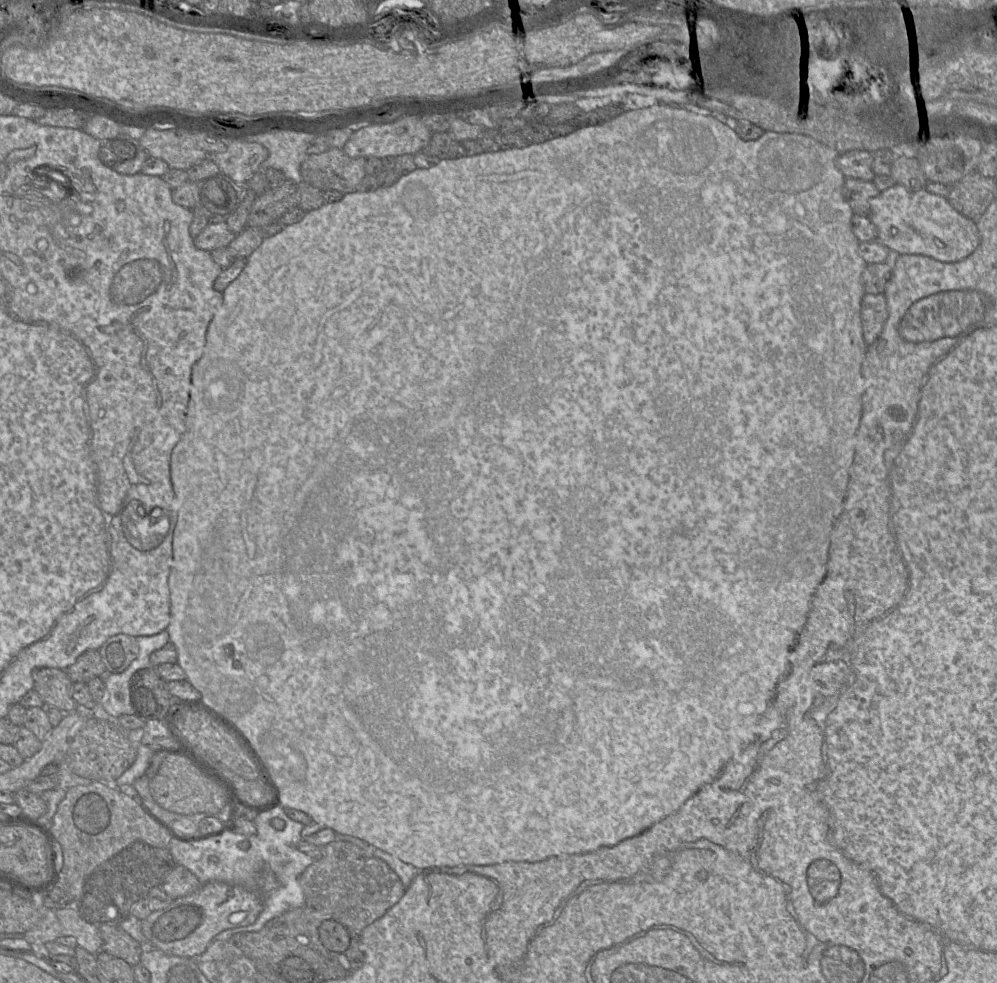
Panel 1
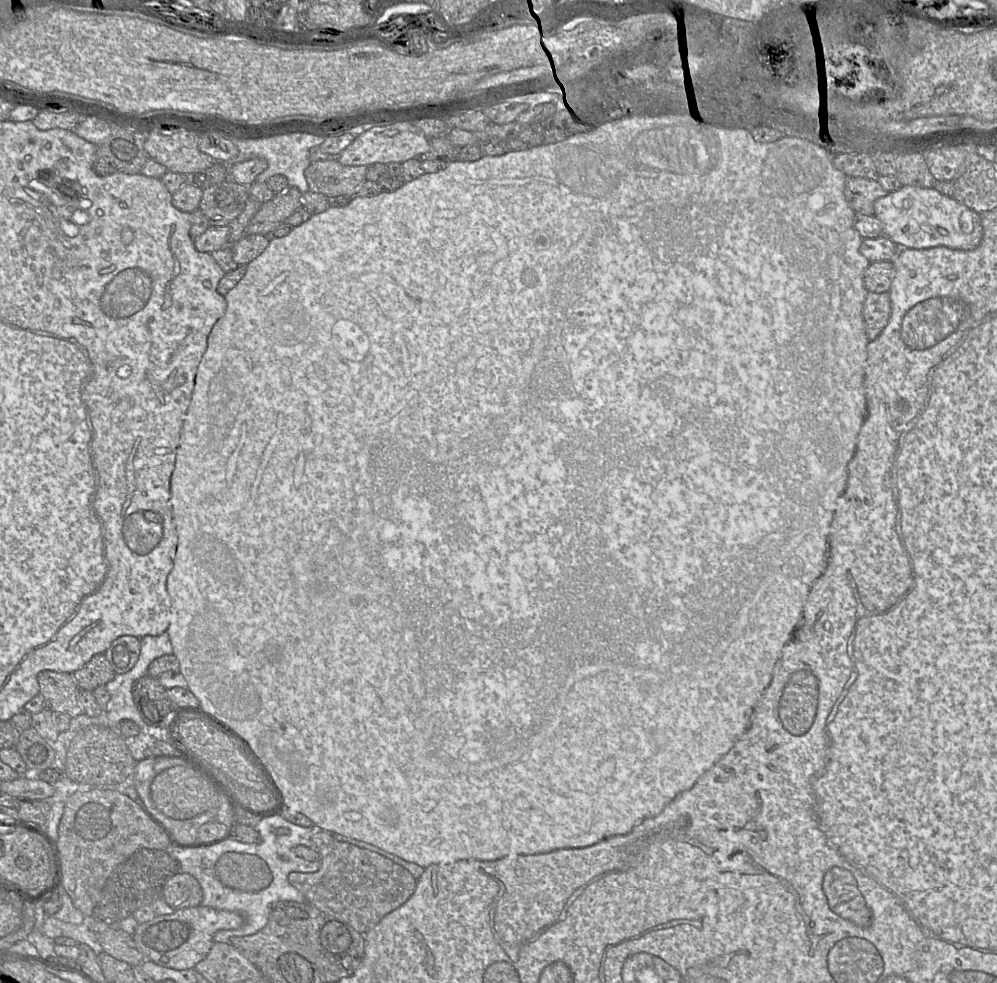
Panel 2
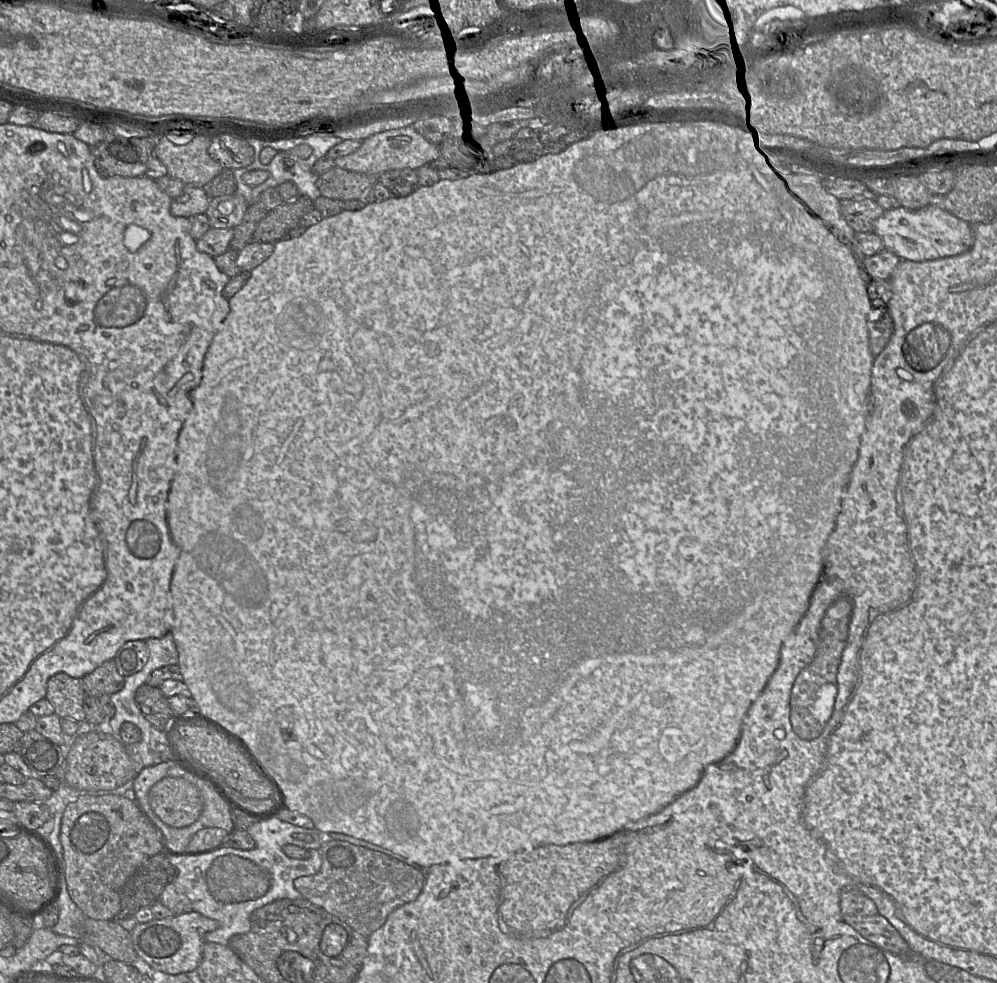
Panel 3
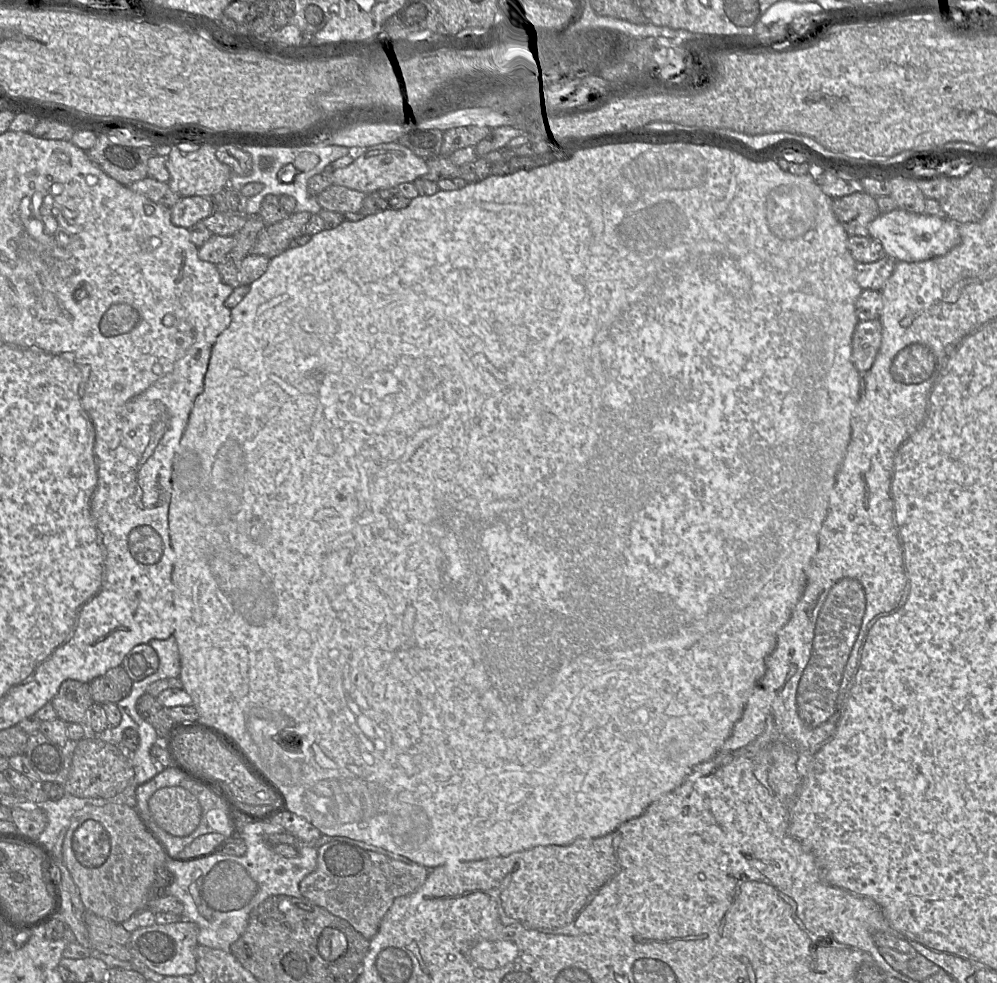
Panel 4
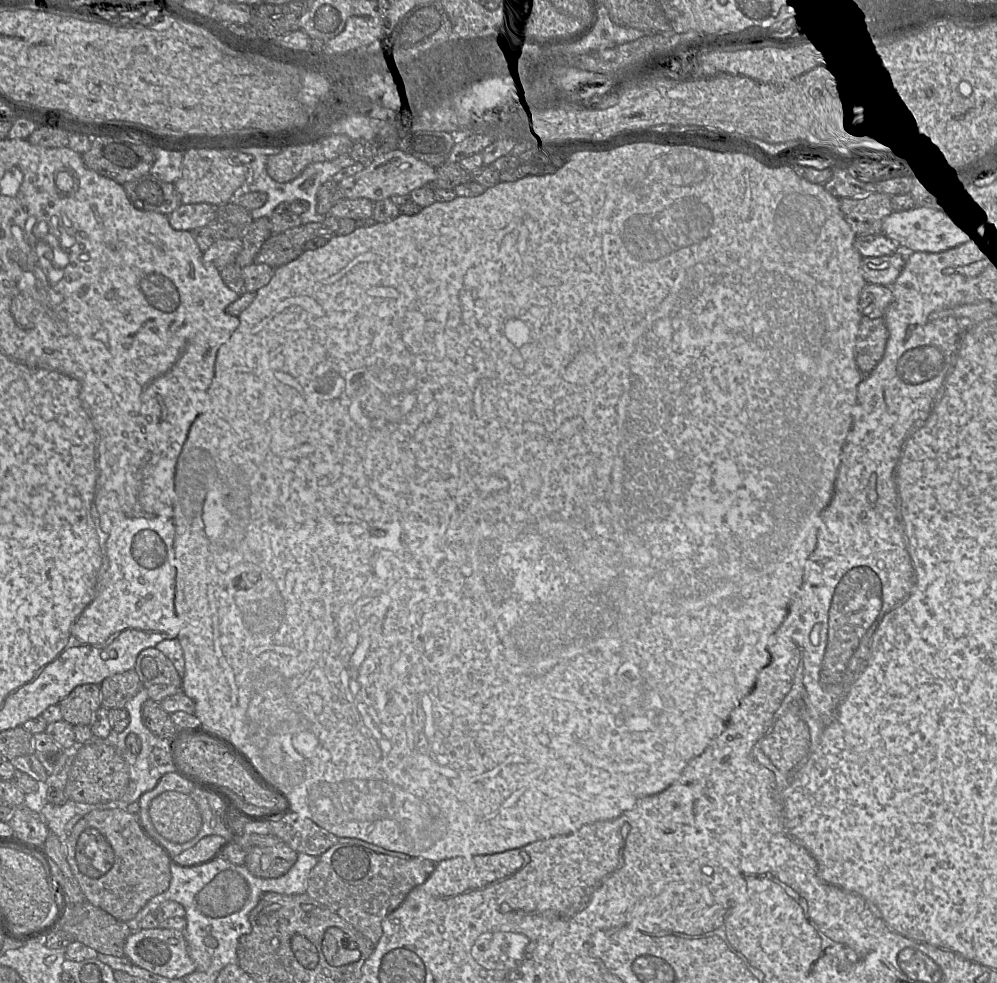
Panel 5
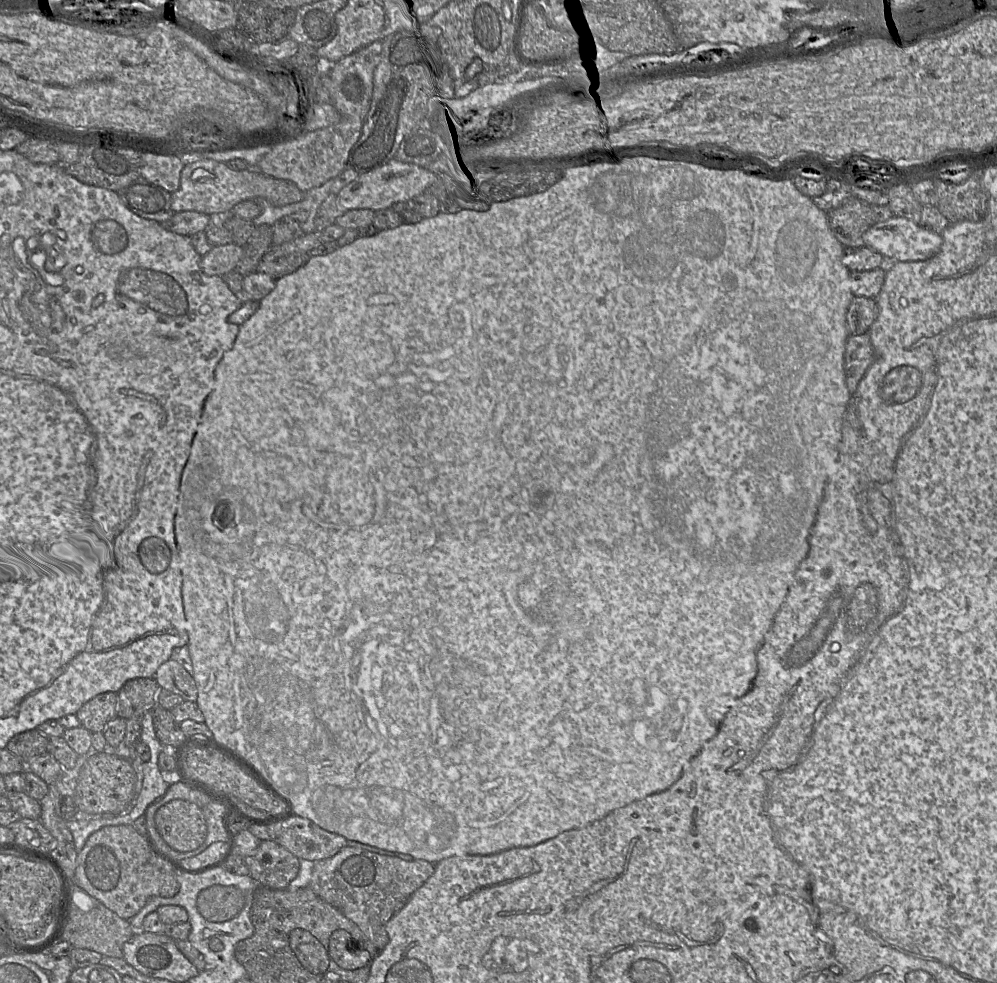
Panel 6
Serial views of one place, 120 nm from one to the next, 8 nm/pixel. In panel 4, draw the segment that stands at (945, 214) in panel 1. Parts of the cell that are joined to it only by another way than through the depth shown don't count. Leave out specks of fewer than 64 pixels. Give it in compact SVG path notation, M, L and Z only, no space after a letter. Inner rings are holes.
M896 208L880 213L868 226L868 234L878 240L884 254L895 261L919 262L942 256L960 243L959 224L927 213L916 214Z

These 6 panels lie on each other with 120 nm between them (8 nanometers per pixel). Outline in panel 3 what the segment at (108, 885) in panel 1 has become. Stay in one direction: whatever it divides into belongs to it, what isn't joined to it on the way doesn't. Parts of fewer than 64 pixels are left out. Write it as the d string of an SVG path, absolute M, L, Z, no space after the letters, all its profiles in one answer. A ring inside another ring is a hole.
M166 850L143 861L120 888L120 910L114 921L134 917L144 907L160 902L164 888L177 876L177 868L166 856Z

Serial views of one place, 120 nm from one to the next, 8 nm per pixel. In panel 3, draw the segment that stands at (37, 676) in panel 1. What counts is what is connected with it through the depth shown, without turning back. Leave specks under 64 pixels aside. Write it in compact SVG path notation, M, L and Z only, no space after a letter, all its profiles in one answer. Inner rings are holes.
M57 673L47 682L45 698L53 705L55 714L61 718L69 718L77 722L86 720L84 711L86 696L82 679Z

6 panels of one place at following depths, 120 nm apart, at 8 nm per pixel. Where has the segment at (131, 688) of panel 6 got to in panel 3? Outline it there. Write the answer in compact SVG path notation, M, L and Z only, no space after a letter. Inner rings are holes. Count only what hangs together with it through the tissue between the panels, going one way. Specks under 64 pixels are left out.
M109 660L82 678L82 684L87 696L112 695L123 689L125 677L119 672L114 660Z

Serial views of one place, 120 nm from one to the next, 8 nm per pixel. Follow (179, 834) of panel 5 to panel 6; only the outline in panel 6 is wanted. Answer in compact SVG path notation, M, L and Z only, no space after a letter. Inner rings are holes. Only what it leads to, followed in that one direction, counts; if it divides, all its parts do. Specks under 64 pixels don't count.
M174 799L156 812L155 824L163 840L174 850L189 852L200 847L207 837L207 824L197 804Z

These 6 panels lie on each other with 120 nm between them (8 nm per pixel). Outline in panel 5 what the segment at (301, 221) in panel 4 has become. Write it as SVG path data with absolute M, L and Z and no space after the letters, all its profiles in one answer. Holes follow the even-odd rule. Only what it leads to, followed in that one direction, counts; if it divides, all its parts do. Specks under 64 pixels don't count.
M311 222L272 235L263 243L255 258L256 263L268 264L274 269L298 258L304 251L304 245L310 239L319 236L323 223Z

